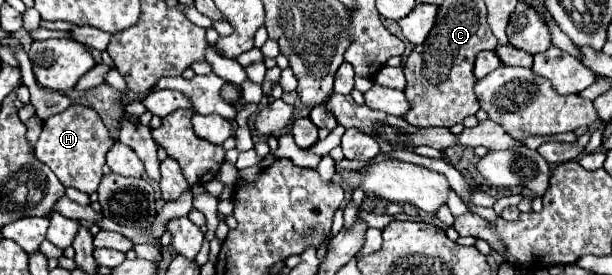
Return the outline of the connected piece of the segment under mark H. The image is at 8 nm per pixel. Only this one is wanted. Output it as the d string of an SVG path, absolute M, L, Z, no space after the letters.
M73 104L65 112L55 114L55 116L51 116L51 118L47 118L43 122L43 132L39 136L39 142L35 144L35 156L53 170L53 174L59 178L59 182L63 186L73 186L73 188L77 188L77 190L81 190L85 194L93 194L97 190L97 186L99 186L101 176L103 176L101 168L105 164L105 154L109 152L111 146L113 146L113 140L111 140L107 128L103 126L99 114L93 108Z

